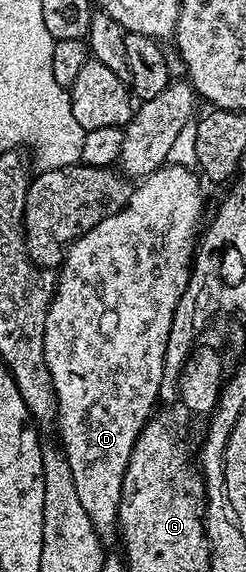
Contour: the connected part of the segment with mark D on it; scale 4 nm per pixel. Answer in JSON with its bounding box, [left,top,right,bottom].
[52,163,204,542]

